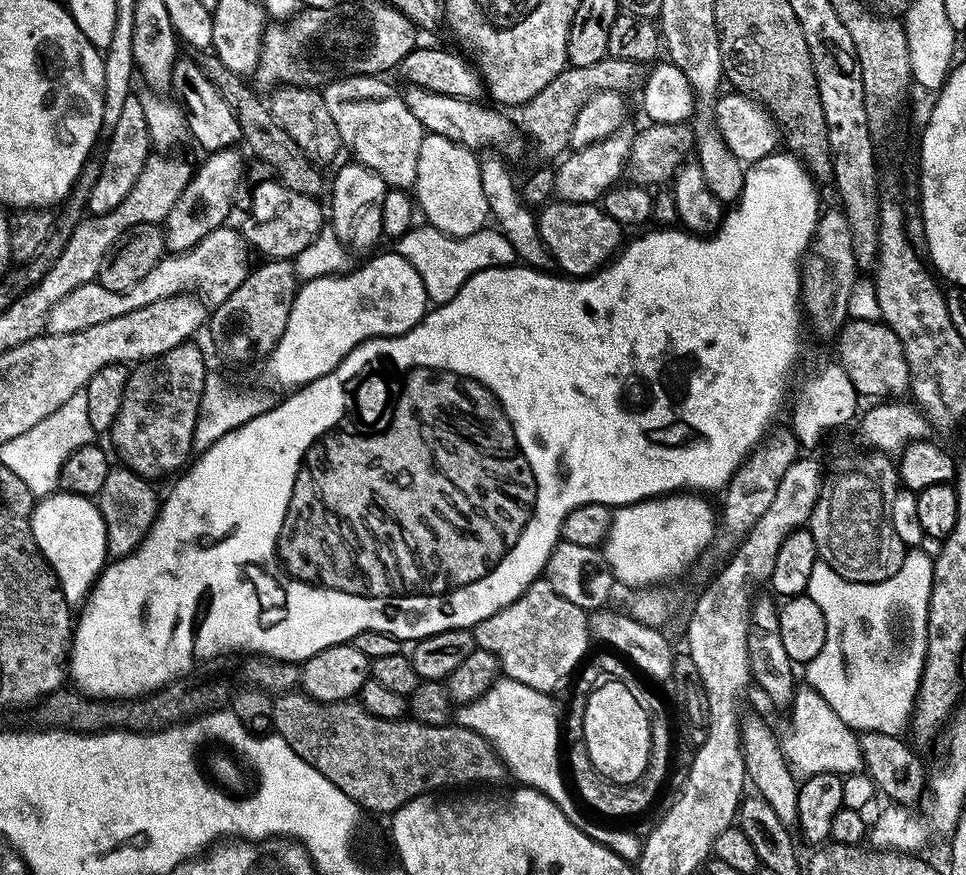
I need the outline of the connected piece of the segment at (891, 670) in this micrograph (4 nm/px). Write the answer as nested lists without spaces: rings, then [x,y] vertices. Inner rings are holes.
[[[920,546],[913,547],[905,555],[898,574],[877,584],[850,582],[842,578],[842,574],[830,570],[830,566],[823,562],[818,562],[814,570],[810,570],[806,595],[822,610],[826,640],[822,650],[818,651],[818,656],[806,664],[806,684],[817,691],[830,704],[830,709],[857,733],[881,731],[882,734],[900,736],[915,705],[916,691],[920,689],[920,675],[924,669],[924,655],[928,649],[928,607],[934,563],[933,557],[927,556],[924,550]],[[896,615],[904,619],[908,633],[904,636],[904,645],[892,656],[892,616]]]

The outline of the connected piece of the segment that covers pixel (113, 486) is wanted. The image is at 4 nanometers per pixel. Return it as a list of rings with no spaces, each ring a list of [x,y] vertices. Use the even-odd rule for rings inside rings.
[[[127,466],[109,467],[106,482],[102,482],[102,490],[98,497],[100,513],[106,522],[106,538],[108,539],[109,557],[129,556],[146,537],[156,516],[160,512],[161,497],[156,497],[152,489],[151,479],[139,476]]]

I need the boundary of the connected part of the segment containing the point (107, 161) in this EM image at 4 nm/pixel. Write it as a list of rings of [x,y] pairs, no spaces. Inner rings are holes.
[[[129,94],[122,102],[118,122],[115,123],[112,136],[107,137],[108,149],[104,152],[104,165],[100,168],[100,177],[92,184],[92,193],[88,196],[88,204],[93,213],[109,212],[130,194],[134,182],[138,182],[138,174],[142,174],[142,166],[146,166],[154,145],[152,135],[146,122],[146,110],[142,110],[140,96]]]

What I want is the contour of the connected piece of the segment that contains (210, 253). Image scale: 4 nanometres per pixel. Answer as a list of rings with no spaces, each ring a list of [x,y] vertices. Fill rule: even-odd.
[[[236,228],[231,232],[214,230],[192,248],[165,255],[160,264],[154,266],[154,270],[150,270],[150,274],[146,274],[142,282],[130,286],[130,290],[106,290],[106,286],[95,282],[78,286],[78,290],[70,290],[70,294],[62,298],[48,315],[47,331],[51,335],[77,333],[78,330],[89,329],[90,326],[141,309],[151,302],[161,301],[162,298],[193,292],[211,307],[218,307],[244,282],[252,266],[250,255],[252,252],[249,244]]]

